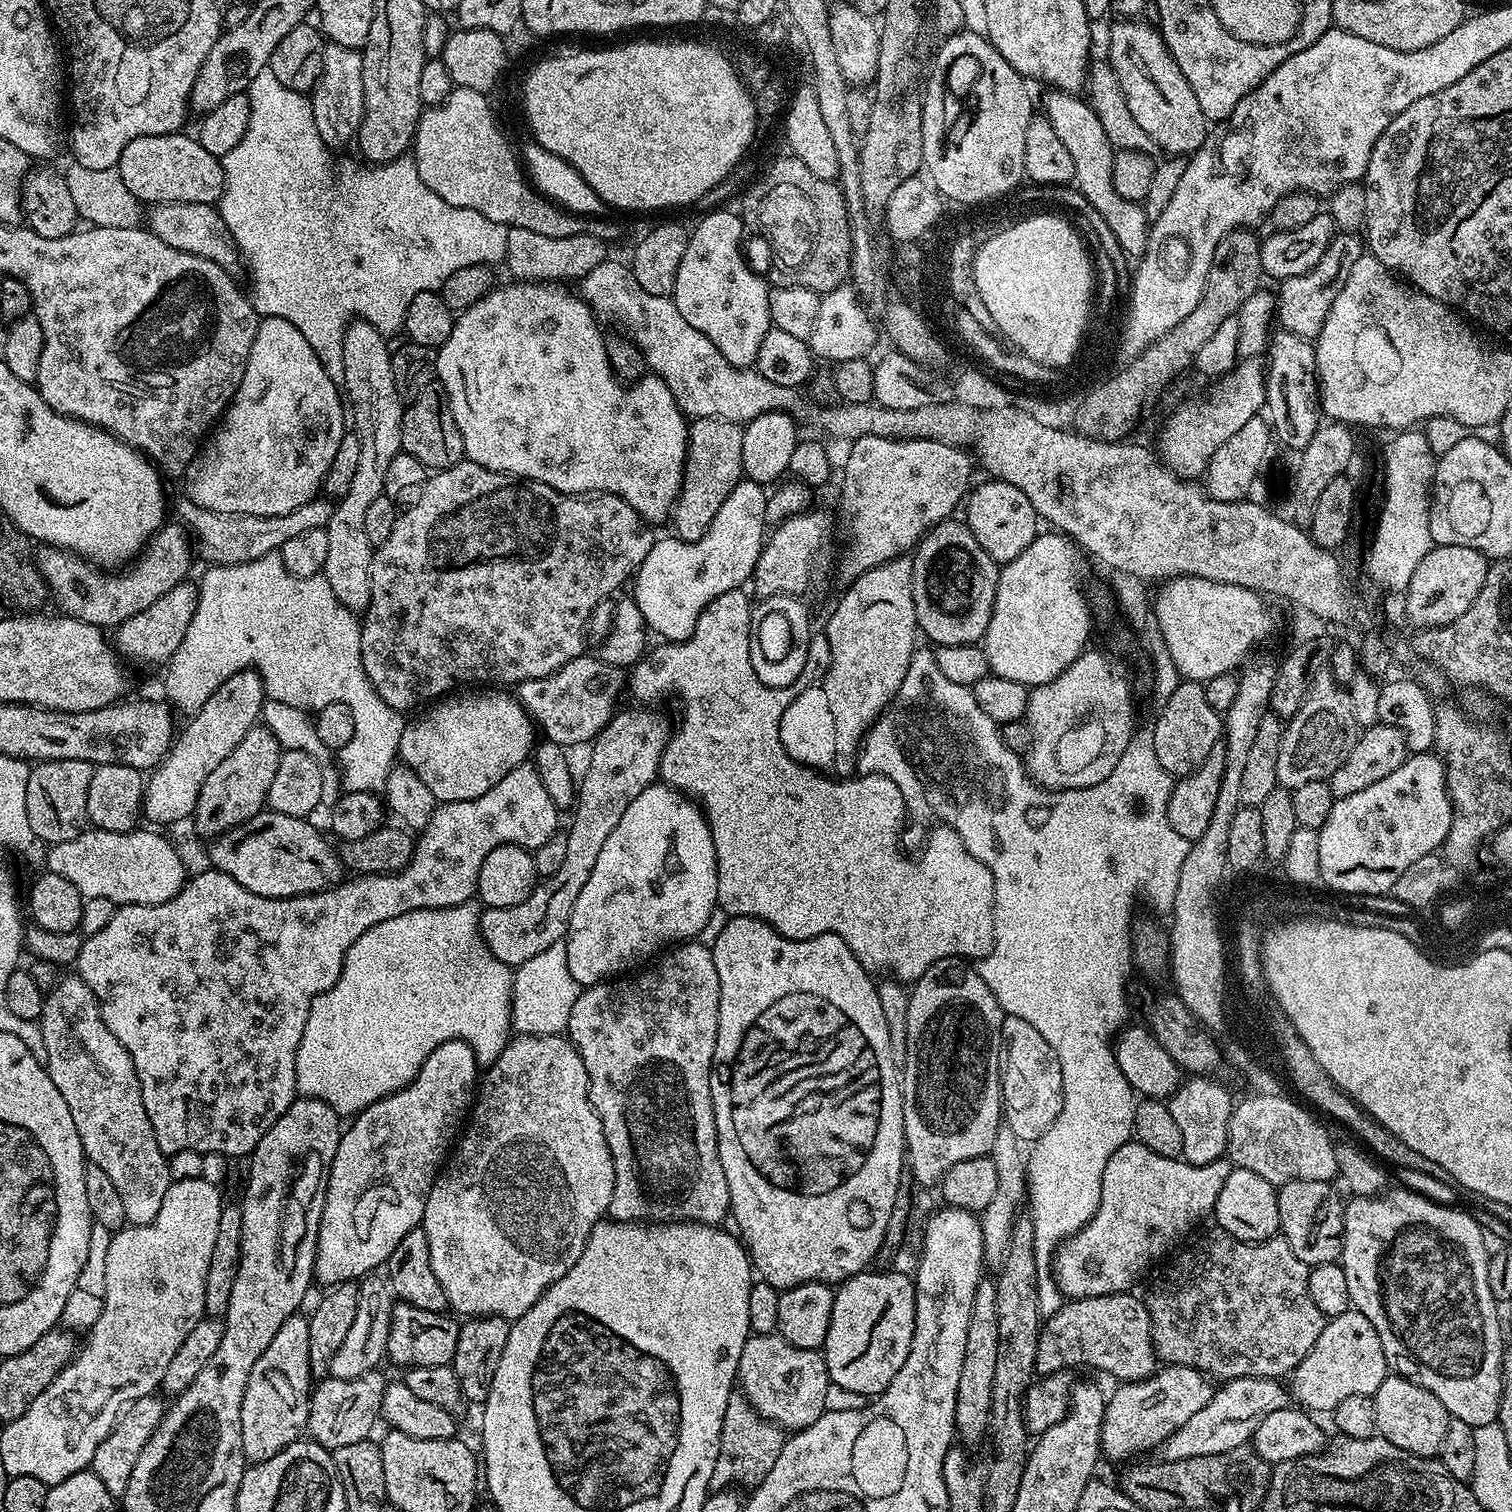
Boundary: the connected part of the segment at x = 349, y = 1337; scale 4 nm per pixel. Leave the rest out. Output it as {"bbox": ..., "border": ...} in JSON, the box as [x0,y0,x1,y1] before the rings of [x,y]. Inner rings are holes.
{"bbox":[328,1274,394,1380],"border":[[[369,1274],[359,1281],[360,1297],[358,1314],[354,1314],[354,1326],[346,1333],[338,1354],[328,1363],[328,1371],[334,1378],[349,1380],[379,1369],[380,1359],[385,1359],[388,1350],[388,1328],[392,1324],[394,1297],[391,1287],[383,1275]]]}

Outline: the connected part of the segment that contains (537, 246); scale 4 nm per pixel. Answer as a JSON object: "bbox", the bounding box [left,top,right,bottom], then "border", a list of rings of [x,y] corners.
{"bbox":[504,227,608,280],"border":[[[522,227],[510,228],[507,234],[507,254],[505,256],[504,264],[508,266],[511,276],[516,280],[540,280],[548,278],[550,274],[556,274],[558,278],[564,278],[560,276],[566,276],[568,278],[574,278],[574,280],[581,280],[584,276],[594,270],[594,267],[598,266],[608,258],[607,243],[598,238],[594,238],[593,235],[574,235],[570,238],[554,239],[548,238],[545,235],[537,234],[532,230],[523,230]]]}

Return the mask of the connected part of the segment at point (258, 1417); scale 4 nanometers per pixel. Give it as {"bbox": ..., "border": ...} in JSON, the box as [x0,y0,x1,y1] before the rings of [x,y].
{"bbox":[242,1314,314,1461],"border":[[[297,1314],[282,1322],[278,1334],[274,1334],[274,1342],[266,1346],[266,1354],[254,1362],[254,1370],[250,1370],[250,1382],[246,1382],[246,1394],[242,1398],[242,1446],[245,1457],[249,1461],[265,1460],[278,1454],[286,1446],[301,1439],[308,1426],[308,1401],[314,1387],[312,1363],[308,1361],[310,1354],[310,1330],[308,1316]]]}

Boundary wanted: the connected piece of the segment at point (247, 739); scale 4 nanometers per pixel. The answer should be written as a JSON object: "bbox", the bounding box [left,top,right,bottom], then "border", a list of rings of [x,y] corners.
{"bbox":[190,726,281,838],"border":[[[267,726],[251,728],[202,784],[196,810],[190,817],[191,823],[196,823],[197,834],[207,838],[221,836],[265,811],[270,782],[274,782],[281,755],[278,738]]]}

